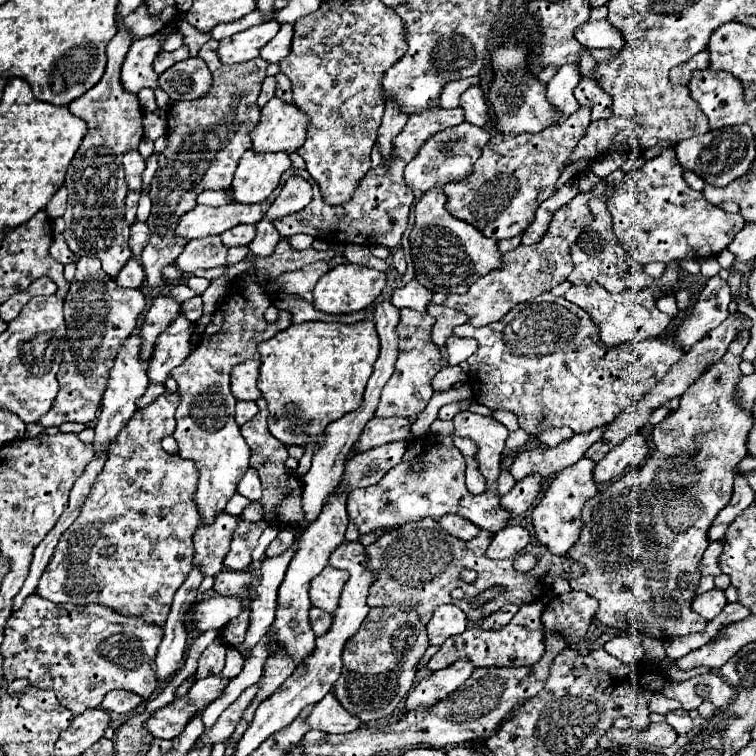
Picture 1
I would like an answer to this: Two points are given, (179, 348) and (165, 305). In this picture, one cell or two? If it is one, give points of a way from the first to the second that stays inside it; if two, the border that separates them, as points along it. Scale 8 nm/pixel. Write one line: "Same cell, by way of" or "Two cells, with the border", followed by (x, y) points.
Two cells, with the border (150, 360), (159, 335), (168, 327), (168, 324), (172, 323), (172, 320), (175, 320), (181, 309)

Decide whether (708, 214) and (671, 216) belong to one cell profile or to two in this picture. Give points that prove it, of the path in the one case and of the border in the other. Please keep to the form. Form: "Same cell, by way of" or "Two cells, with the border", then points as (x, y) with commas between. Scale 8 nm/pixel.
Same cell, by way of (689, 218)

